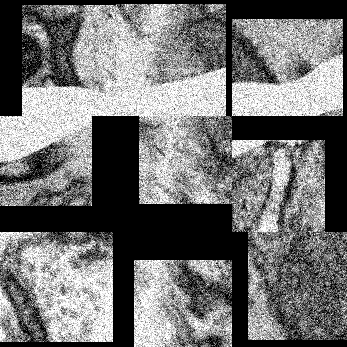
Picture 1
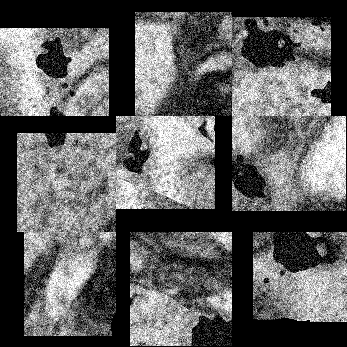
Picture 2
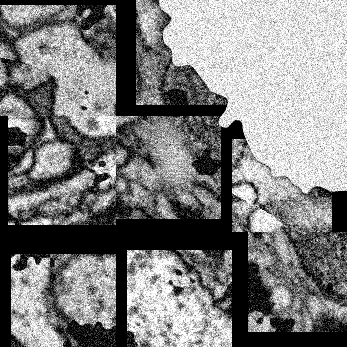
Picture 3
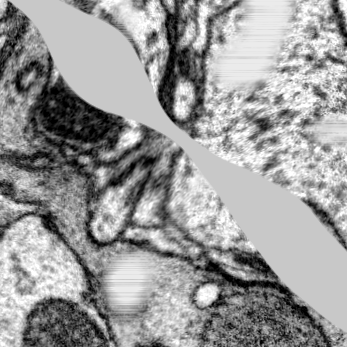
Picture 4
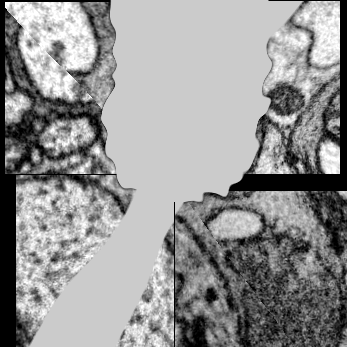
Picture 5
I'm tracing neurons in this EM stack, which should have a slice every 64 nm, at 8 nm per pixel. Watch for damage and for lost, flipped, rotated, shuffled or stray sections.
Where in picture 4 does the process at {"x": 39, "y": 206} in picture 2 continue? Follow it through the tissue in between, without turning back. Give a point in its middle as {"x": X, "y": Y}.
{"x": 301, "y": 115}

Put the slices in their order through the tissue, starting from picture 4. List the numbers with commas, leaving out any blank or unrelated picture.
4, 2, 5, 3, 1

